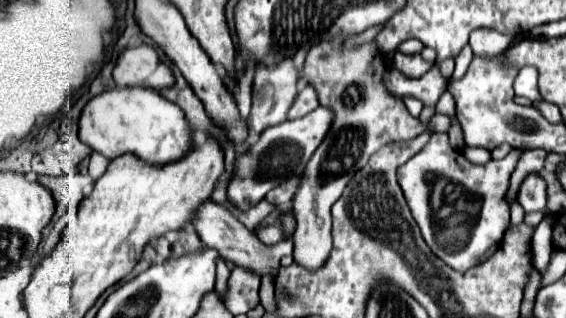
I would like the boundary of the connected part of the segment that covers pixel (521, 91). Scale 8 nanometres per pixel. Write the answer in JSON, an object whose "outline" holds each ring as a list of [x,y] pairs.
{"outline":[[[524,66],[514,82],[514,92],[516,96],[524,96],[532,102],[542,100],[540,92],[538,92],[538,70],[534,66]]]}

